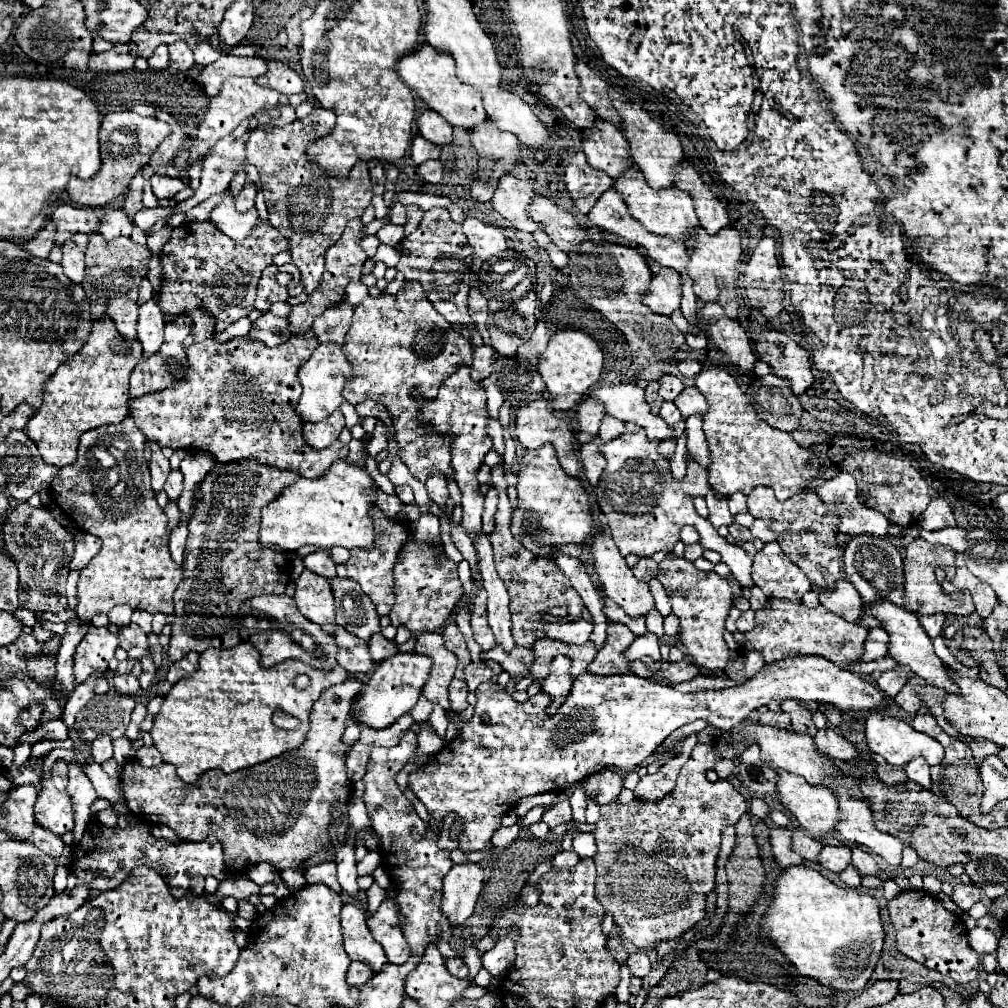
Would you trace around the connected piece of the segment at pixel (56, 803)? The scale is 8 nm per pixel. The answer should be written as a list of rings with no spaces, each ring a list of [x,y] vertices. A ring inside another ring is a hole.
[[[57,760],[51,768],[51,778],[37,786],[39,798],[35,802],[35,820],[55,834],[71,832],[75,826],[75,810],[67,792],[67,780],[67,762]]]

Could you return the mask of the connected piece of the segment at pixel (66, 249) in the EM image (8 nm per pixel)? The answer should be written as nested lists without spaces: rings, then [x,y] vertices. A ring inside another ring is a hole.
[[[75,234],[63,244],[63,260],[61,266],[65,268],[65,276],[73,282],[81,282],[85,278],[85,250],[87,250],[89,236]]]

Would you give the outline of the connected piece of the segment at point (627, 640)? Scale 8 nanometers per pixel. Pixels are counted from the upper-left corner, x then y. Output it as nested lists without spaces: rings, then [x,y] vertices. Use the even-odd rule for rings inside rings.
[[[607,622],[607,642],[599,650],[599,656],[589,664],[589,674],[627,674],[631,672],[625,656],[627,648],[635,640],[635,634],[619,622]]]

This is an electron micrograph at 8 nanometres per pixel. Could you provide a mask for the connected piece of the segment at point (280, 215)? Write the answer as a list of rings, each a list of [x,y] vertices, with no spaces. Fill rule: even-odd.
[[[315,108],[307,118],[295,120],[283,128],[257,126],[247,140],[247,162],[259,170],[269,222],[291,242],[293,264],[303,274],[307,294],[317,290],[325,252],[341,238],[349,220],[359,218],[373,198],[369,174],[351,174],[347,180],[331,180],[305,154],[305,142],[327,136],[335,126],[335,114],[325,108]]]

